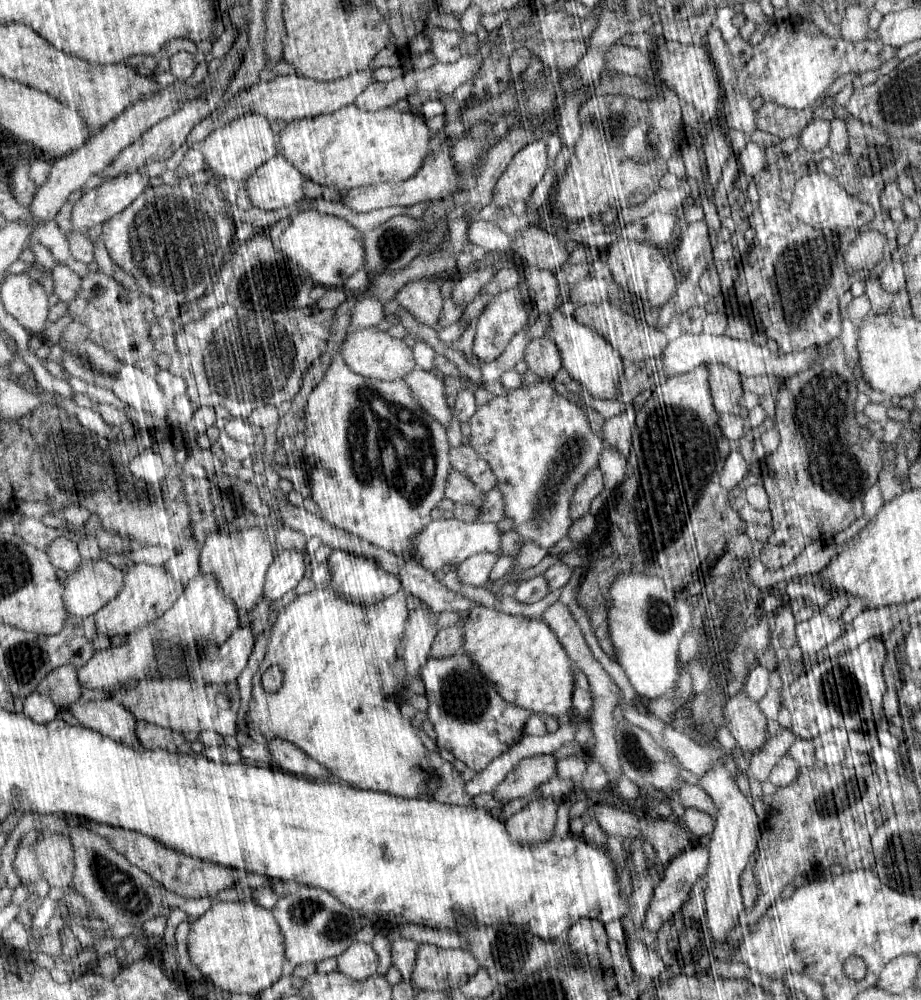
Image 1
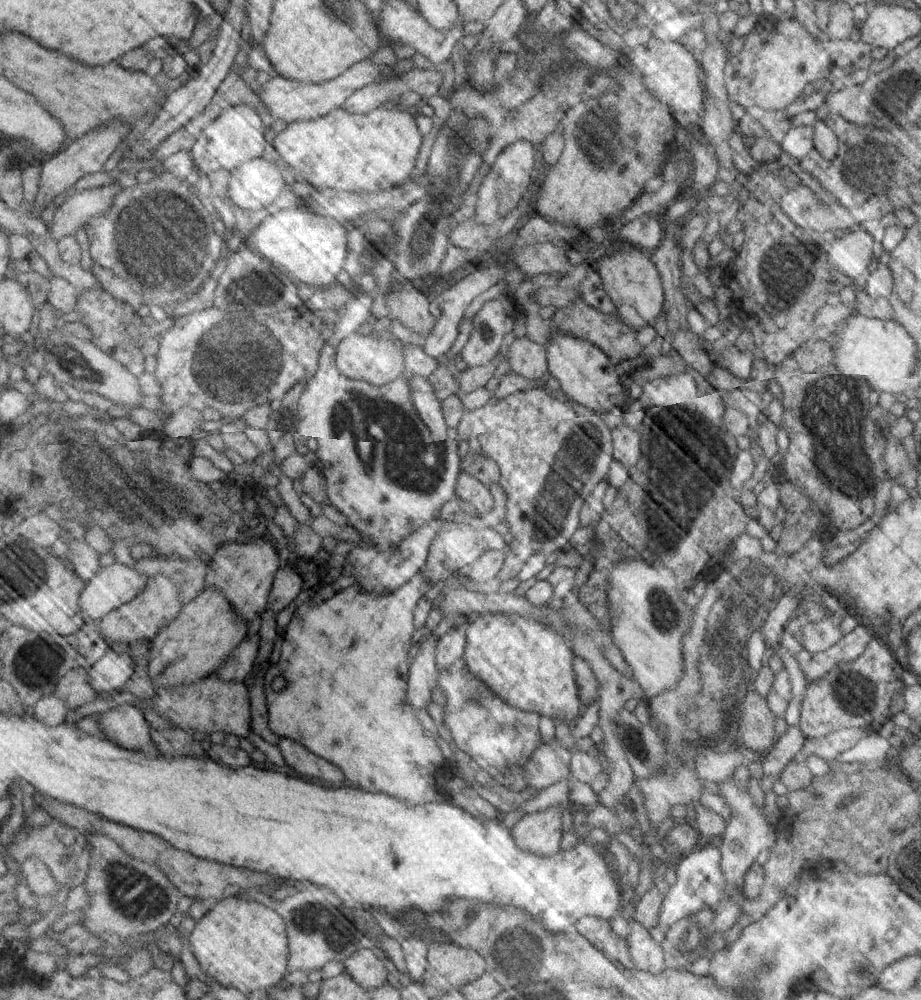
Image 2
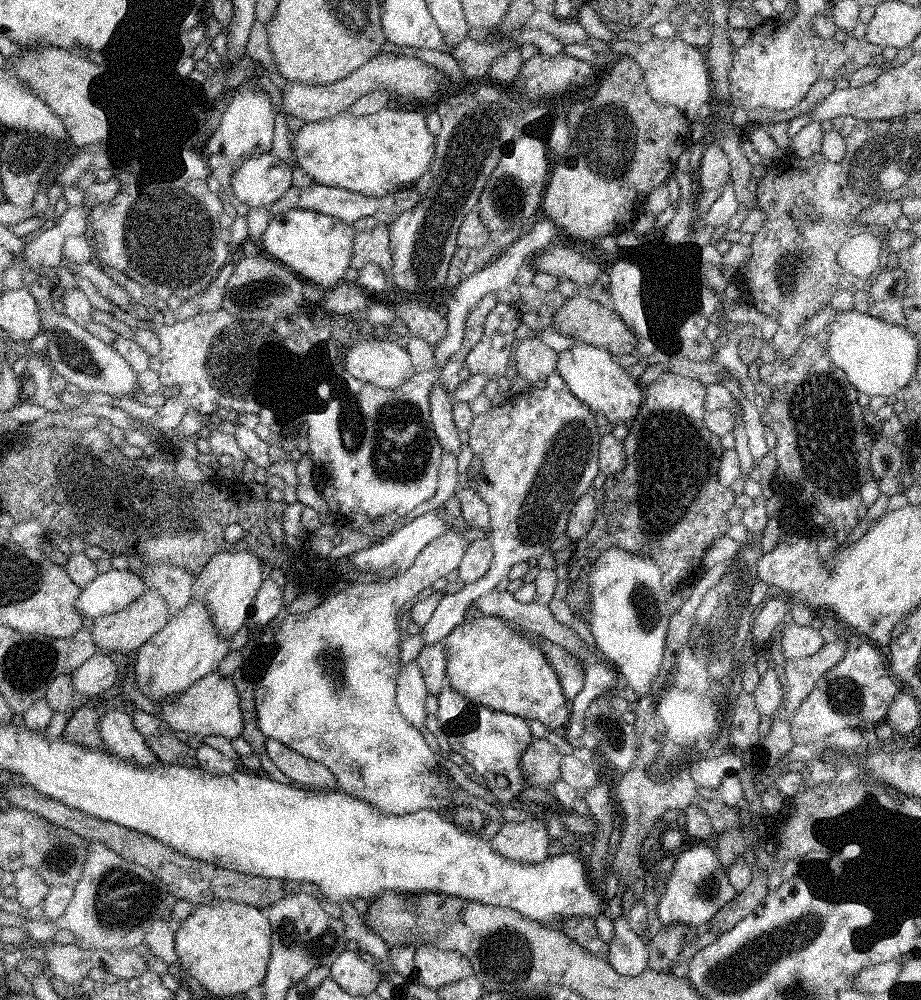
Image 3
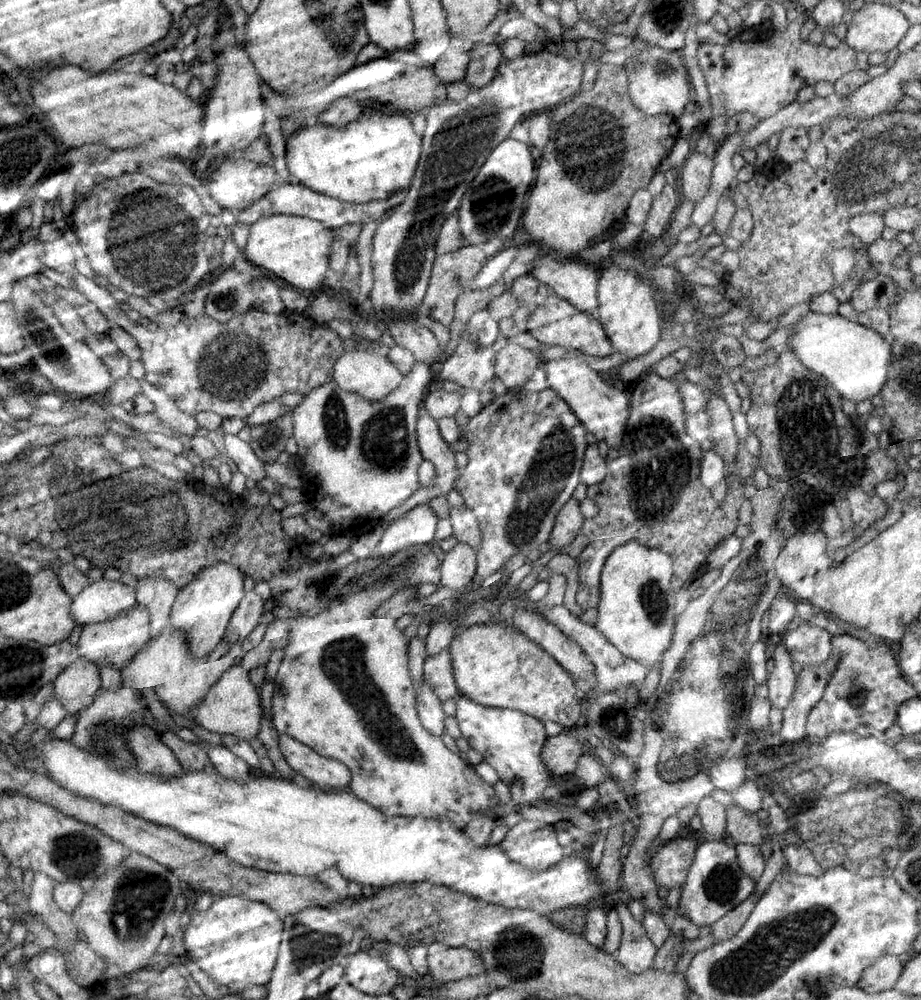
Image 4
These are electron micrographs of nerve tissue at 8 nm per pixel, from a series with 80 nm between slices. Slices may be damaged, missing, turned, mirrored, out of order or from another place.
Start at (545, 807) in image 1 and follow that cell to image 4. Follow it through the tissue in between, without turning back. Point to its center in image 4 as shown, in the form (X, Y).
(532, 844)

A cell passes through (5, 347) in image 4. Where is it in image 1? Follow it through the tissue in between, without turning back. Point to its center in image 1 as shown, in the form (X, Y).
(23, 297)

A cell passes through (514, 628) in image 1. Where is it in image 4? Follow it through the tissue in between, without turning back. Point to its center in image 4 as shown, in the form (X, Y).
(493, 665)

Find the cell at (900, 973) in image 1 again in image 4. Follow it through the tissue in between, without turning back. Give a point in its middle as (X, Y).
(882, 975)

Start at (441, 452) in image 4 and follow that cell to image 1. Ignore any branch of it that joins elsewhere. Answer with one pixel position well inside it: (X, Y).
(429, 389)

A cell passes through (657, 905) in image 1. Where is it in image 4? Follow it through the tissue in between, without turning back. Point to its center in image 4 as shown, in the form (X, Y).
(715, 884)

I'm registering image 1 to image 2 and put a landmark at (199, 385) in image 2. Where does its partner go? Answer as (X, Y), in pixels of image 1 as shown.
(210, 384)

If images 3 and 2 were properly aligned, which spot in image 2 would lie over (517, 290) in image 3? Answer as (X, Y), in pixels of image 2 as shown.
(506, 291)

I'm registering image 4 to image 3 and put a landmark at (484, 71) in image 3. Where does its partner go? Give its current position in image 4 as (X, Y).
(470, 75)

